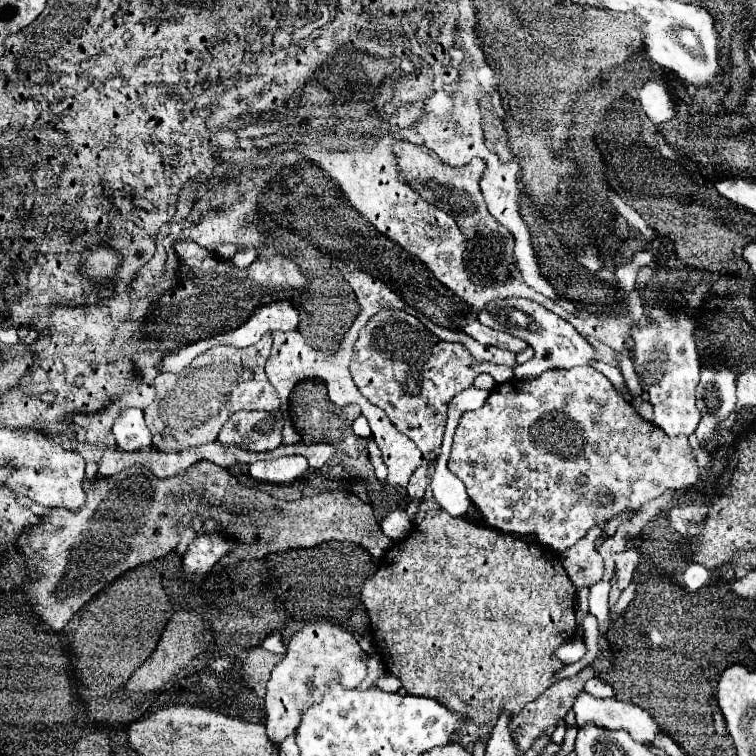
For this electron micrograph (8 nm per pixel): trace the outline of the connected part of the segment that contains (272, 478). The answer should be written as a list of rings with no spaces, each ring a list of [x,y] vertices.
[[[302,455],[280,457],[274,461],[256,461],[250,465],[250,475],[258,481],[288,485],[308,469],[308,459]]]

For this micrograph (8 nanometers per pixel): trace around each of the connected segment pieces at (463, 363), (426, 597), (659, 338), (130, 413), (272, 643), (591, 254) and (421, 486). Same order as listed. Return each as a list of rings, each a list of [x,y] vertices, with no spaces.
[[[382,309],[368,319],[368,323],[362,327],[360,337],[356,341],[354,357],[350,363],[350,373],[354,377],[358,391],[372,405],[384,409],[392,425],[404,435],[408,435],[422,451],[440,449],[444,427],[446,427],[446,417],[448,417],[448,403],[452,401],[454,395],[468,389],[480,373],[490,373],[496,379],[496,383],[506,383],[514,379],[514,373],[510,367],[474,361],[474,357],[460,343],[440,341],[414,315],[400,311],[400,309]]]
[[[432,509],[426,513],[422,523],[414,525],[414,529],[408,533],[406,539],[394,543],[392,549],[382,557],[382,565],[376,571],[376,575],[372,579],[368,579],[362,587],[362,601],[368,609],[370,623],[374,629],[374,641],[380,649],[382,661],[384,661],[386,669],[402,681],[402,687],[410,695],[422,695],[422,697],[432,697],[436,701],[442,701],[442,705],[446,705],[448,709],[462,711],[474,721],[474,725],[470,725],[470,729],[466,729],[466,733],[462,733],[462,737],[458,737],[460,745],[466,747],[470,743],[476,743],[480,737],[488,737],[488,733],[492,731],[492,725],[496,723],[502,709],[516,715],[516,713],[520,713],[520,709],[526,703],[534,701],[538,695],[542,695],[542,691],[546,691],[550,687],[550,677],[562,667],[560,663],[552,661],[552,653],[560,643],[564,643],[566,639],[572,639],[572,635],[576,633],[574,593],[576,593],[576,587],[572,585],[566,569],[562,567],[560,557],[552,549],[542,547],[538,543],[536,545],[528,543],[522,537],[502,533],[488,525],[478,525],[464,517],[452,517],[444,509]]]
[[[658,307],[652,309],[652,321],[646,327],[634,327],[634,367],[642,389],[654,405],[654,423],[666,435],[692,435],[700,423],[696,409],[696,385],[700,381],[700,359],[694,343],[694,323],[686,315],[670,315]]]
[[[122,409],[120,419],[112,427],[114,439],[120,449],[124,451],[142,451],[142,449],[154,449],[152,433],[148,431],[144,423],[144,411],[140,409]]]
[[[276,632],[267,637],[263,643],[262,647],[270,652],[276,654],[284,654],[286,652],[286,648],[283,645],[280,633]]]
[[[586,245],[586,247],[584,247],[584,253],[582,253],[582,255],[578,255],[578,261],[580,261],[586,269],[596,271],[596,269],[600,269],[600,261],[598,261],[596,253],[598,253],[598,251],[596,251],[596,247]]]
[[[428,461],[428,463],[422,463],[416,471],[414,471],[414,475],[412,475],[412,479],[410,479],[410,483],[408,483],[408,495],[410,495],[410,505],[406,507],[406,511],[408,511],[408,515],[414,519],[414,515],[416,515],[416,509],[418,509],[418,505],[420,505],[420,501],[422,501],[422,497],[424,497],[424,491],[426,491],[426,487],[428,487],[428,469],[434,465],[434,461]]]

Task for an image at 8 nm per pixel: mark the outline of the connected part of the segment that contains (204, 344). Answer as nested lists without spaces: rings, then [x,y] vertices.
[[[288,299],[272,301],[272,303],[256,307],[250,319],[244,321],[240,327],[222,335],[214,335],[206,341],[198,341],[198,347],[200,347],[200,353],[212,345],[222,345],[222,343],[230,343],[234,347],[250,347],[264,333],[292,331],[296,327],[298,327],[298,311],[294,309],[294,305]]]

